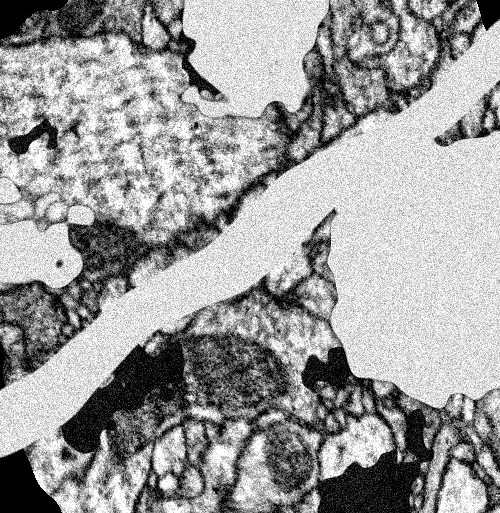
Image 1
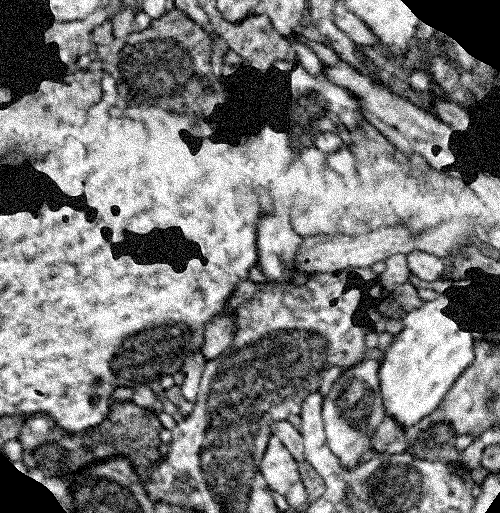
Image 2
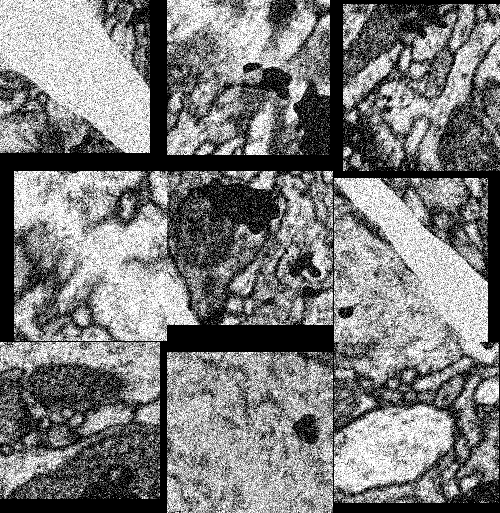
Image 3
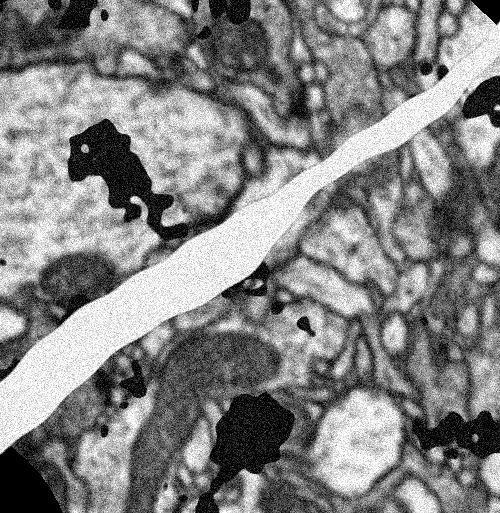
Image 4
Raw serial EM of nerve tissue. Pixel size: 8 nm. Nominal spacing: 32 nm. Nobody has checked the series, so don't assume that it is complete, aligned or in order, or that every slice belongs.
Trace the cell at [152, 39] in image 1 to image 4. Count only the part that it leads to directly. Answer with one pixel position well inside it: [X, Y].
[133, 65]

